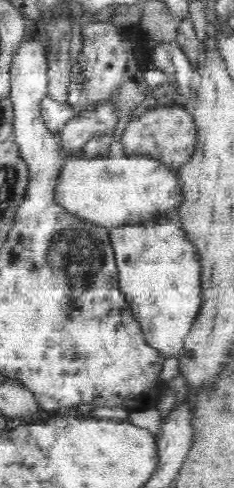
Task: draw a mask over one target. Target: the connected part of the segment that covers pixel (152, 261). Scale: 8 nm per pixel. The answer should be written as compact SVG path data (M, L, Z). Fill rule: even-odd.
M166 218L144 224L121 225L113 228L110 234L119 270L120 290L123 290L135 319L142 325L146 339L165 357L178 356L205 303L203 262L199 257L198 246L189 239L185 228L175 222L169 222Z

